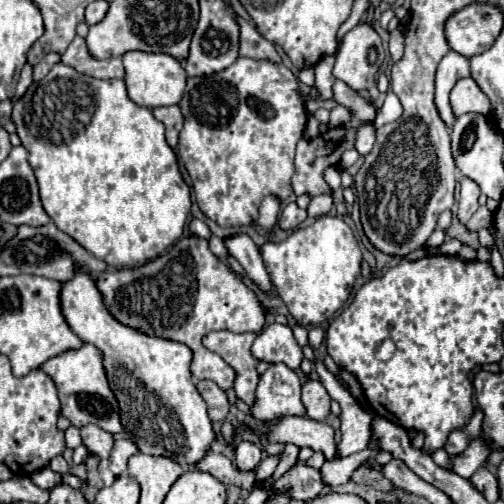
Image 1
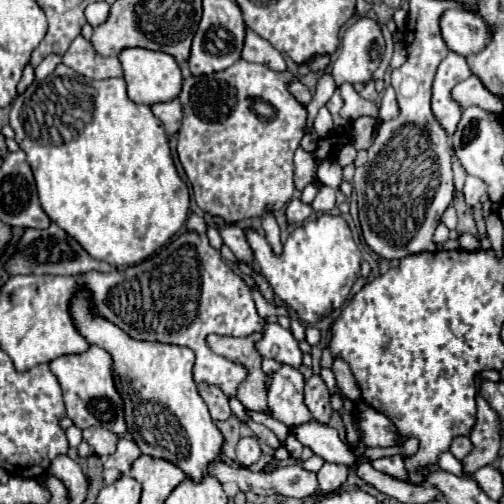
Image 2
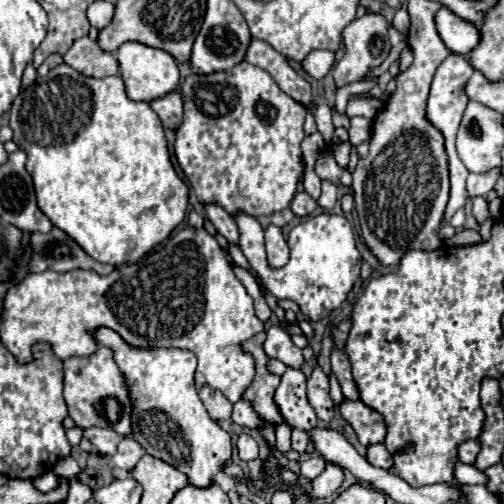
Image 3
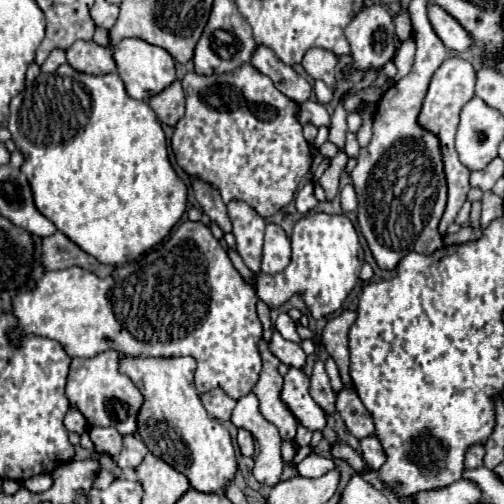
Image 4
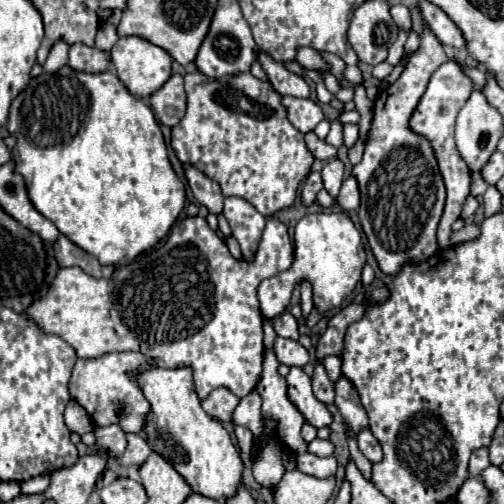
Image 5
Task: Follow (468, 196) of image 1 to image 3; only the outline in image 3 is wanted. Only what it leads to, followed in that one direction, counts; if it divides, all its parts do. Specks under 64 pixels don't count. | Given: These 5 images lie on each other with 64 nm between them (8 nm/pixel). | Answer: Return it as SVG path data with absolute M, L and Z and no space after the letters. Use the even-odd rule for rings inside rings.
M492 170L492 172L486 172L486 174L468 174L466 190L468 190L470 200L476 198L476 196L486 196L494 188L498 172L500 170Z

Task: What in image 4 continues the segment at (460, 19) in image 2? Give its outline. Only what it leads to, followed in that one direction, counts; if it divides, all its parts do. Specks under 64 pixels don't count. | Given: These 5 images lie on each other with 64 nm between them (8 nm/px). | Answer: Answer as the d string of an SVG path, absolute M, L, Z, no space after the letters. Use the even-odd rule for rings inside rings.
M436 4L428 6L428 16L430 16L430 22L432 22L438 38L444 42L444 46L448 50L464 52L474 44L470 32L464 30L464 26L456 18L452 18L444 8L440 8Z

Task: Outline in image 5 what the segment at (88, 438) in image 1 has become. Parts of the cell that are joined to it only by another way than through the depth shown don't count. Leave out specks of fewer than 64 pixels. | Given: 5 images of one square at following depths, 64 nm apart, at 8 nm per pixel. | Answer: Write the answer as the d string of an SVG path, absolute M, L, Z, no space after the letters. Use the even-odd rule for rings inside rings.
M118 424L104 426L104 428L94 428L96 442L102 446L110 456L120 456L126 448L126 434Z

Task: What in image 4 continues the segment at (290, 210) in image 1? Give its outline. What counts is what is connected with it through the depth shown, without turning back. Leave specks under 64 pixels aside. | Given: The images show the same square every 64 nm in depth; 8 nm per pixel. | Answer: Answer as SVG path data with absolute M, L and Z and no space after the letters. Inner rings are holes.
M306 182L306 186L304 186L304 188L298 192L298 196L296 196L296 210L302 212L302 214L306 214L306 212L310 212L316 204L318 204L318 200L314 198L314 184L312 184L312 182Z

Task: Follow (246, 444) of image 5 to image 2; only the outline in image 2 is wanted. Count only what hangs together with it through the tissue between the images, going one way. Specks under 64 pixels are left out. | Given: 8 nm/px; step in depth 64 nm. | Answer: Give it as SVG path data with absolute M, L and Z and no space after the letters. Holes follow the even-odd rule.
M240 438L238 446L236 446L236 456L238 456L238 462L240 466L252 466L258 462L260 458L260 446L258 446L258 440L256 438Z

